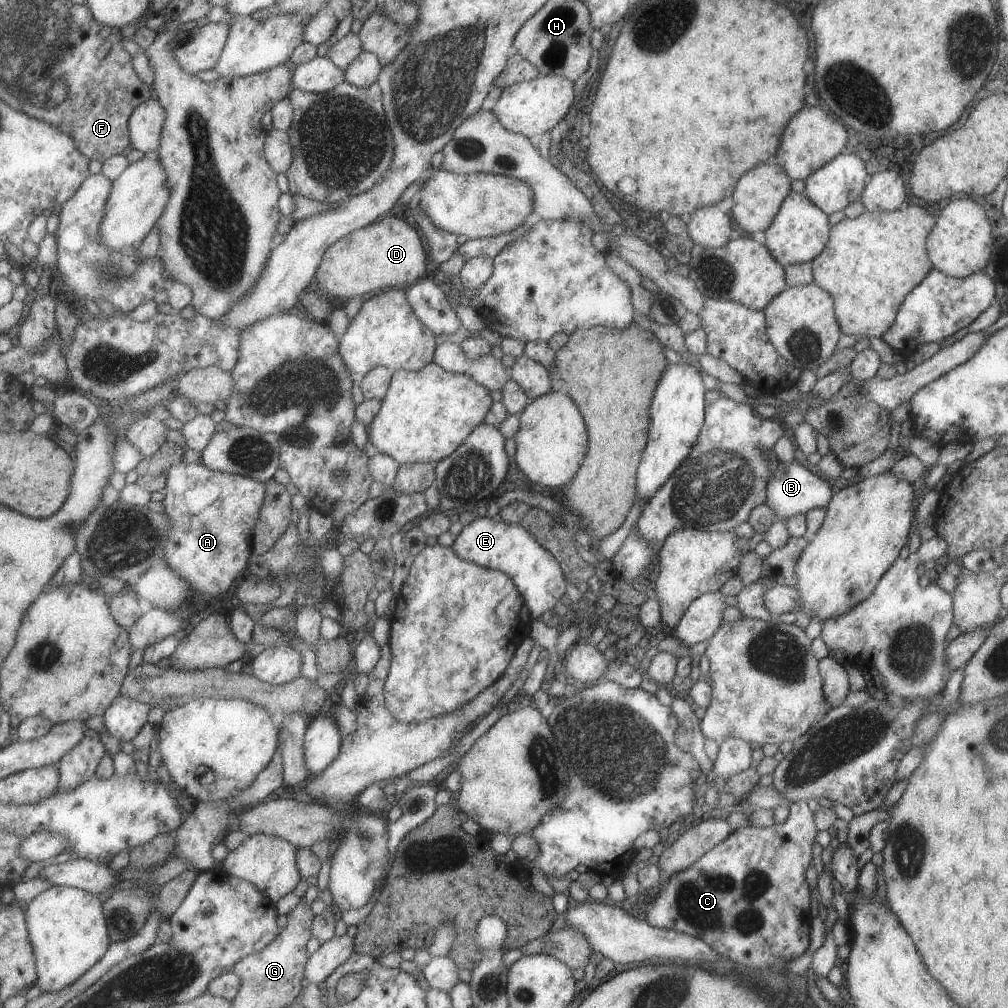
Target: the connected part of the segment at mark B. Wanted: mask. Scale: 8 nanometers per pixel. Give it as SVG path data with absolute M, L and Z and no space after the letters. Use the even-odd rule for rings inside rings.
M777 460L773 474L769 476L767 486L765 486L765 504L773 512L774 520L782 520L797 514L805 515L805 512L813 508L826 508L832 498L831 494L833 492L829 484L817 474L809 472L807 468L795 461L784 463Z

